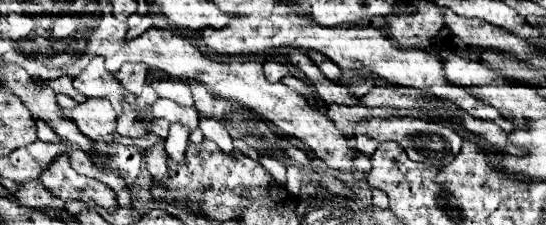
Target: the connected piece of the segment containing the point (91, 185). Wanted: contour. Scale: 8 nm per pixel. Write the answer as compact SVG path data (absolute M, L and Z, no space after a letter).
M61 155L57 163L45 169L45 173L39 179L45 181L47 189L55 197L61 197L63 201L81 201L89 207L97 205L103 209L119 207L113 189L97 179L89 179L89 177L75 173L75 169L69 165L67 155Z

